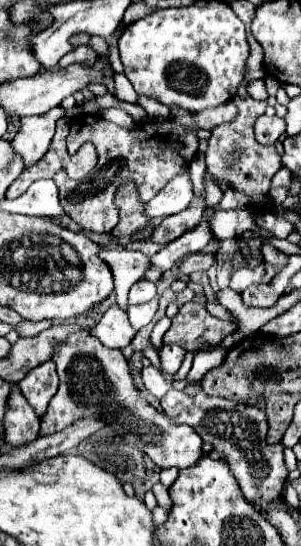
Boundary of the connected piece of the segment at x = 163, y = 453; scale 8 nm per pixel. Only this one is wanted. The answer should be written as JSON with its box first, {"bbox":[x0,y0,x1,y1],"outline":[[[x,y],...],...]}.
{"bbox":[38,331,202,469],"outline":[[[88,331],[70,335],[52,355],[52,361],[58,367],[60,387],[40,419],[38,437],[62,431],[84,417],[100,417],[114,437],[120,437],[120,441],[130,447],[142,449],[156,467],[184,469],[194,465],[202,457],[200,435],[190,425],[172,425],[162,411],[154,409],[134,383],[122,351],[106,349],[88,335]]]}

